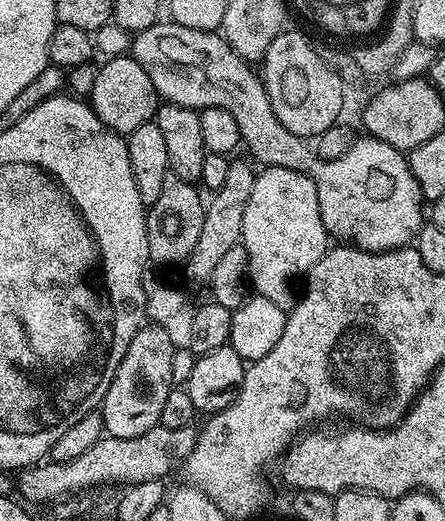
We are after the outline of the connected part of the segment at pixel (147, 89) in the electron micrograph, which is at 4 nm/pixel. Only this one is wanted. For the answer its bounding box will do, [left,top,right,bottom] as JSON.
[88,54,160,134]

